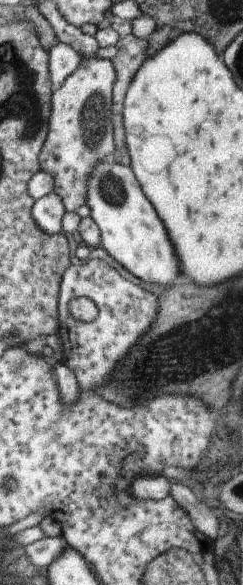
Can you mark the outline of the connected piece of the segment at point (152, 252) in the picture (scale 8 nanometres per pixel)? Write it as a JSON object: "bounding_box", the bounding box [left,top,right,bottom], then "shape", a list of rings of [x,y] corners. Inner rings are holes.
{"bounding_box":[87,158,178,288],"shape":[[[112,158],[102,159],[97,162],[88,179],[87,206],[90,208],[90,216],[96,221],[102,235],[102,247],[126,266],[128,272],[134,274],[138,280],[148,281],[154,284],[167,284],[170,288],[176,286],[178,278],[178,256],[174,250],[170,235],[166,232],[154,204],[146,198],[138,177],[134,174],[131,165],[125,166],[115,162]]]}

